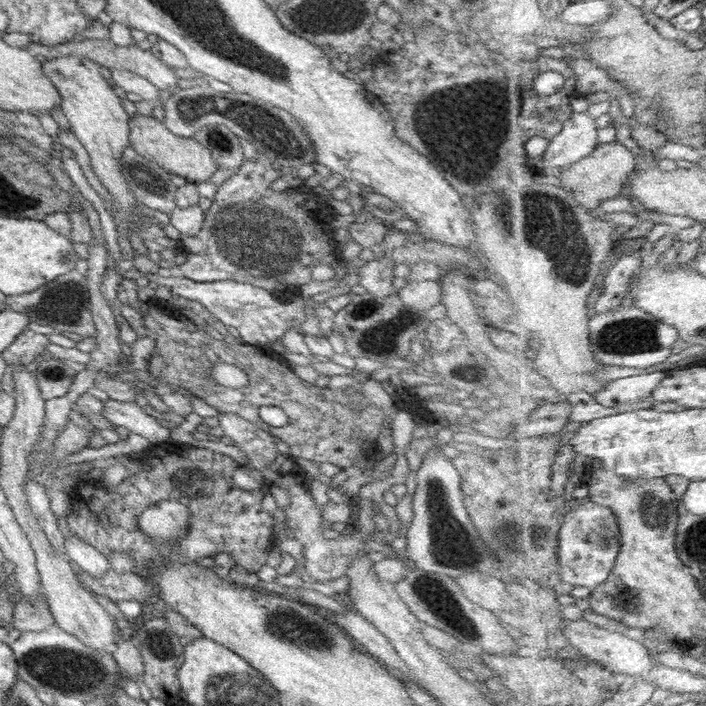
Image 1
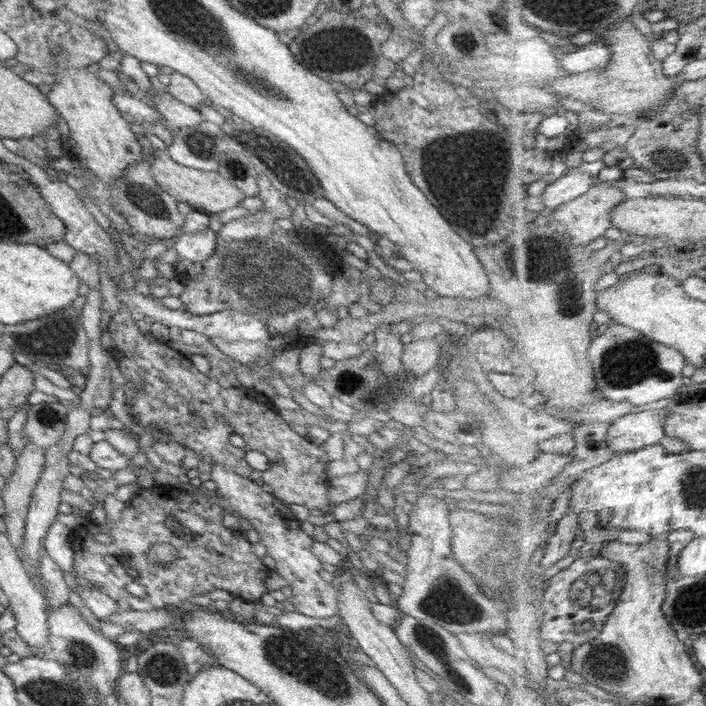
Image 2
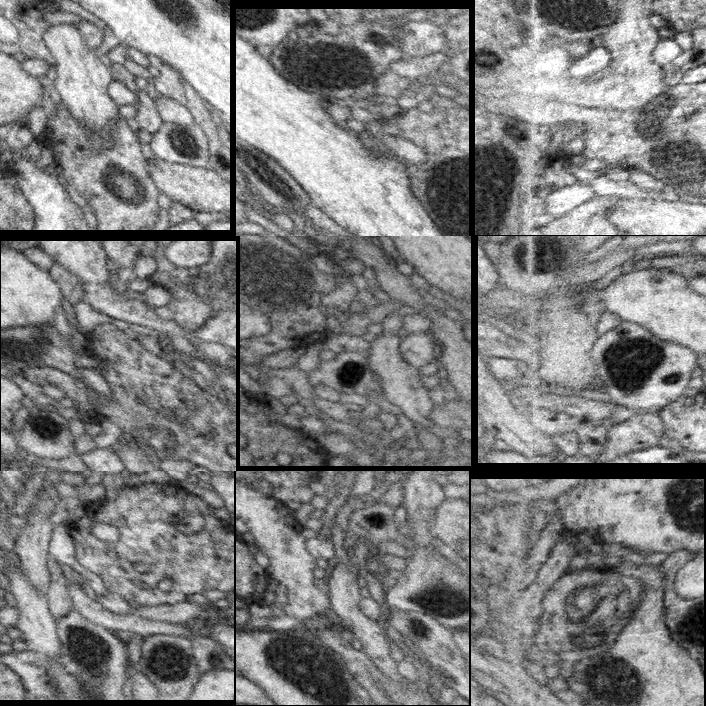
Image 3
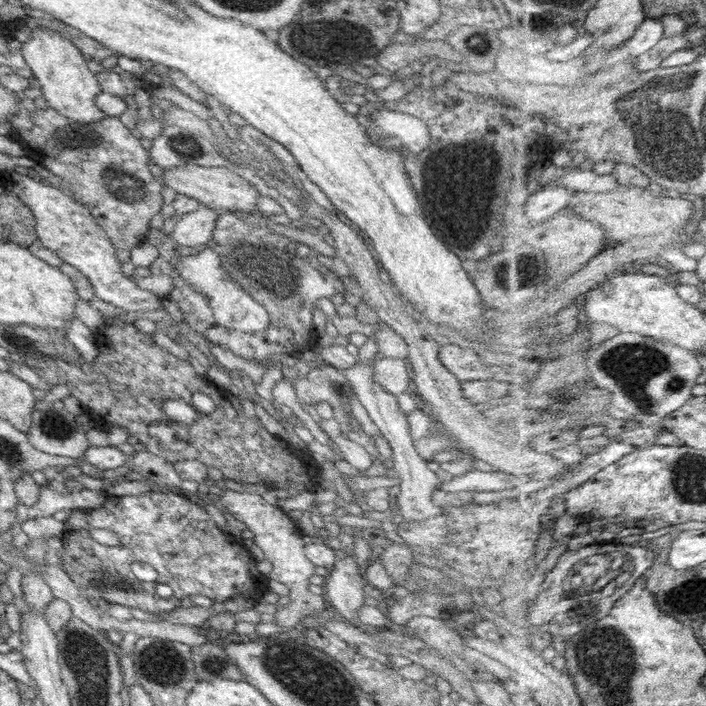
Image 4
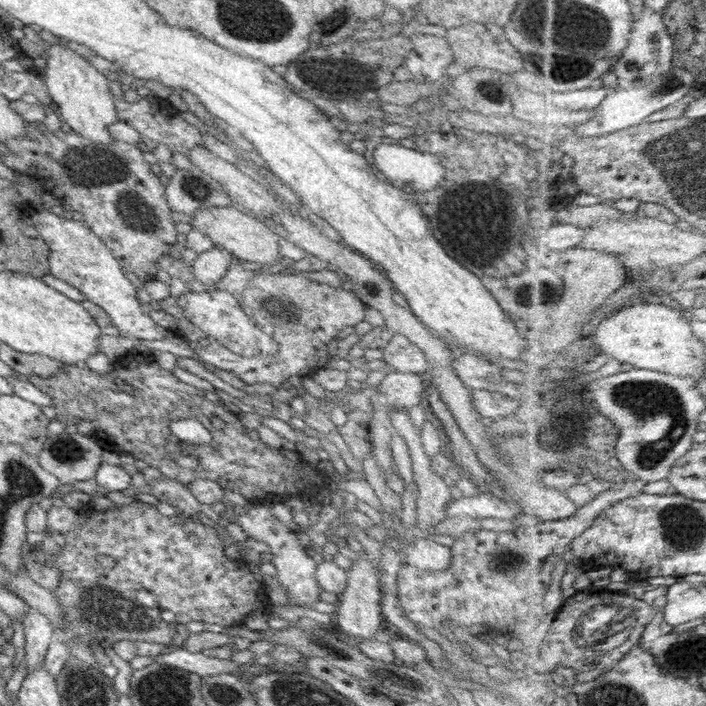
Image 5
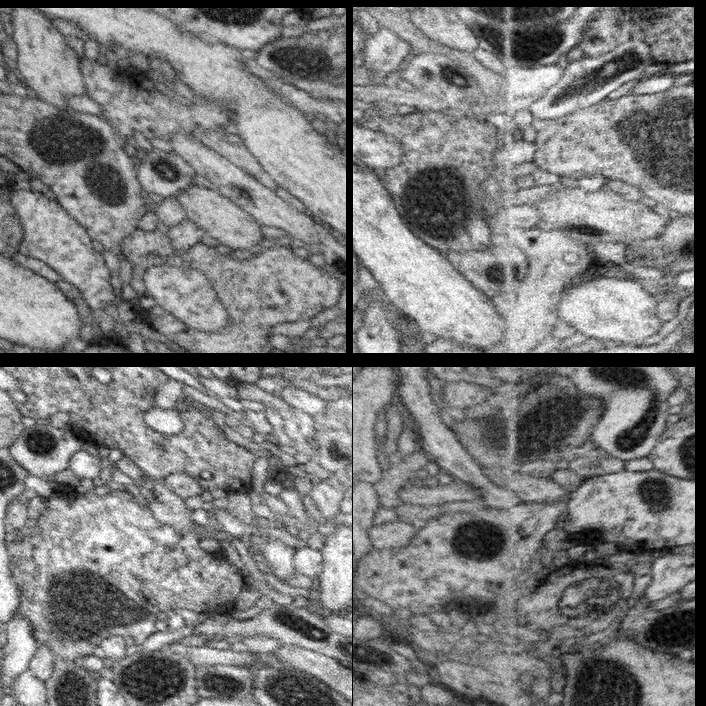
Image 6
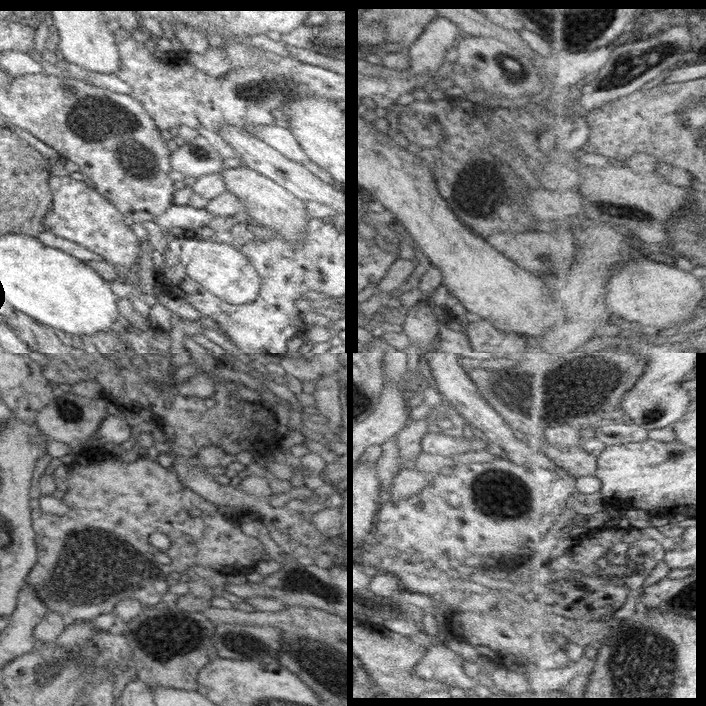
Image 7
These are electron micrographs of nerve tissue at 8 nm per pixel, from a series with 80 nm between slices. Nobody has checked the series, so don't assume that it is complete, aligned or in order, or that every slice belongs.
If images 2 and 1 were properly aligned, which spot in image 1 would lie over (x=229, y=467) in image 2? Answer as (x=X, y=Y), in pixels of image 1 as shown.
(x=242, y=423)

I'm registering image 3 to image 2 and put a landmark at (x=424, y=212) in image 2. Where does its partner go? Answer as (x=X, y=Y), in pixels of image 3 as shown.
(x=424, y=224)

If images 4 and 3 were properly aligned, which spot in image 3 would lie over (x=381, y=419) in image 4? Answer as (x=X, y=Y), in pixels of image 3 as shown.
(x=398, y=397)

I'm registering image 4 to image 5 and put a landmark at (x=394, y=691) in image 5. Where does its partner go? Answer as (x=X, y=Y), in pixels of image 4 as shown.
(x=379, y=654)

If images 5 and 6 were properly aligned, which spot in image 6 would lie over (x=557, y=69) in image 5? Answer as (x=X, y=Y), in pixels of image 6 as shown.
(x=518, y=45)

